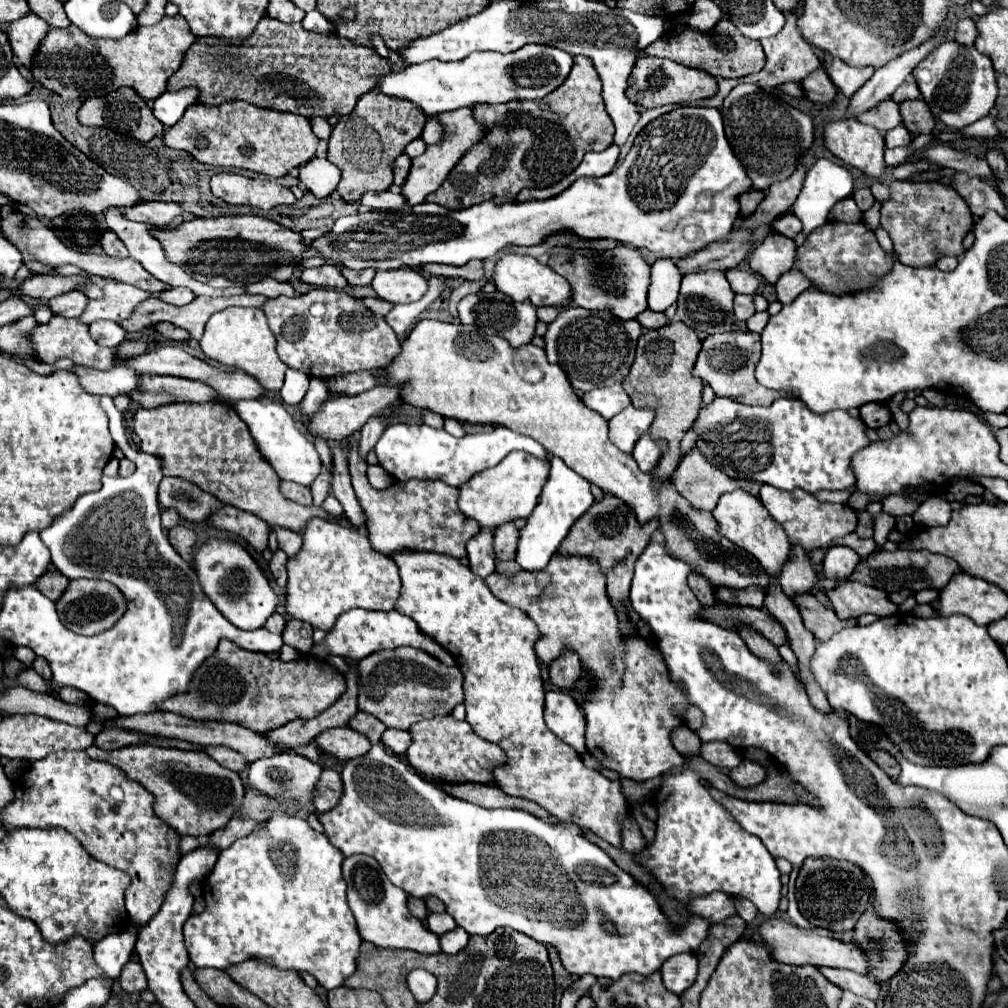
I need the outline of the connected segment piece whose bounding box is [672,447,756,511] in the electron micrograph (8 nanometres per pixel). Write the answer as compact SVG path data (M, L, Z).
M698 447L690 449L682 457L678 469L672 473L672 485L698 511L714 509L718 497L734 489L748 489L756 493L756 485L752 481L728 477L722 469L710 465L706 457L700 455Z

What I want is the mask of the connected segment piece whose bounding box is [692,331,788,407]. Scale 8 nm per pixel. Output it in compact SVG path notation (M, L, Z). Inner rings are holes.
M730 331L724 335L708 335L702 341L698 361L694 365L694 375L708 383L718 397L730 397L744 405L772 405L780 397L788 397L784 391L772 391L762 387L754 377L754 367L760 359L760 335L750 331Z

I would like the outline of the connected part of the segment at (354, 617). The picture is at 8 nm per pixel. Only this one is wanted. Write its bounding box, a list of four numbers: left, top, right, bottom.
[310,609,456,665]

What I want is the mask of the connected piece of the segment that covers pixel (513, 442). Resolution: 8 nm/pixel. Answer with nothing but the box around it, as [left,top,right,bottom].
[374,423,546,487]

